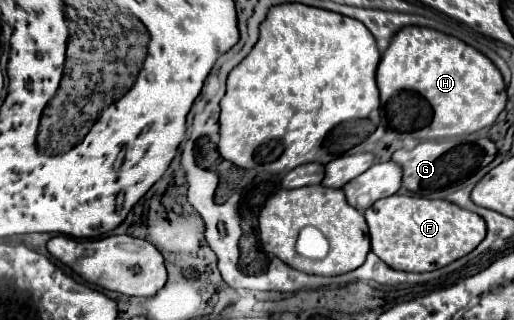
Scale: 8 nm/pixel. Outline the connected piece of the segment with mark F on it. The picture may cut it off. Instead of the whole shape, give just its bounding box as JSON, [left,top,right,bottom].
[365,194,485,271]

